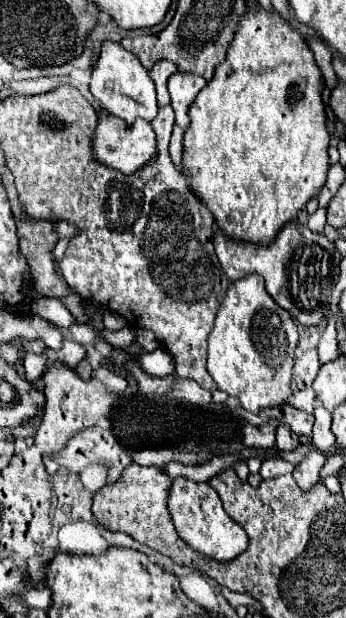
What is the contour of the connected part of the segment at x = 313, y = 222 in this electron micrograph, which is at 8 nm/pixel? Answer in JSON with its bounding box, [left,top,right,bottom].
[308,209,326,233]

